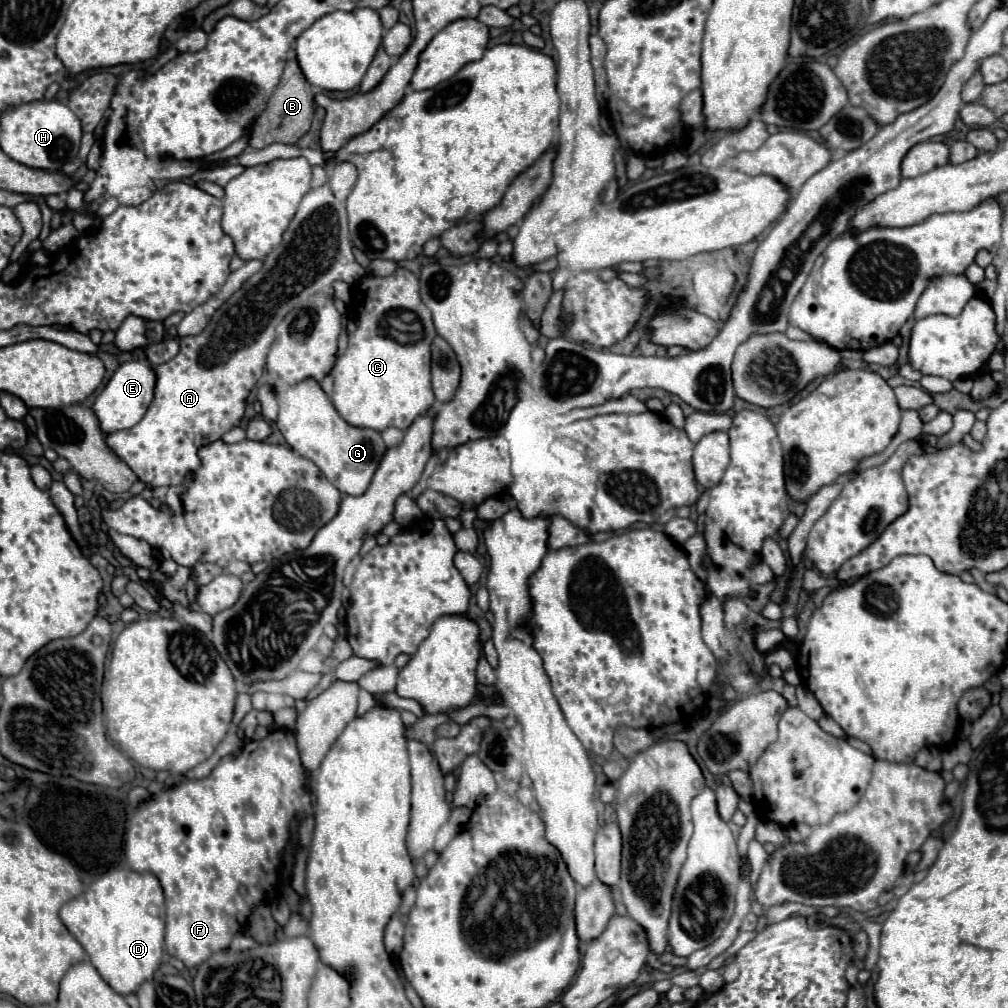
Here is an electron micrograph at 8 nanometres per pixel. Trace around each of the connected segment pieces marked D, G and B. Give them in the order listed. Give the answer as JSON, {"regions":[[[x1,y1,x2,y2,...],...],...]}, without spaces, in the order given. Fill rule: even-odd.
{"regions":[[[112,869,96,881,86,871,78,871,78,875,82,895,60,909,60,919,116,993,136,993,142,981,154,977,162,959,166,919,162,887,152,873]],[[306,379,296,387,288,387,282,393,278,405,280,413,276,419,276,427,280,429,288,445,298,455,316,463,326,479,344,495,366,493,366,485,370,485,370,477,374,477,374,469,378,469,378,461,382,461,386,453,382,435,372,429,348,425,336,413,334,405,314,379]],[[296,59,286,61,286,69,282,73,282,79,276,87,276,91,270,95,266,109,252,121,250,125,250,141,248,145,254,149,264,149,272,143,284,143,284,145,296,145,312,127,314,119,314,87,306,81,300,65]]]}

